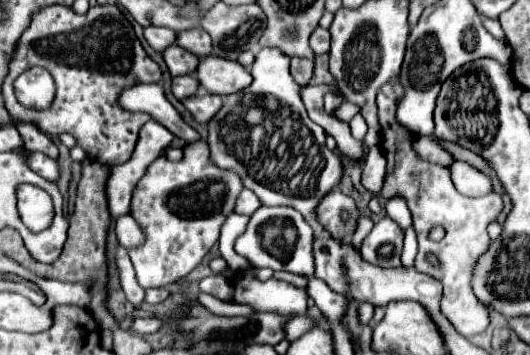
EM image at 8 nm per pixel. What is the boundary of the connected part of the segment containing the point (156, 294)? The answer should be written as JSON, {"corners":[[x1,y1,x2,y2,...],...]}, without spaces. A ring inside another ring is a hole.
{"corners":[[147,288,143,302,147,302,147,304,159,304,159,302,163,302,167,296,169,296,169,292,167,292,165,288]]}

